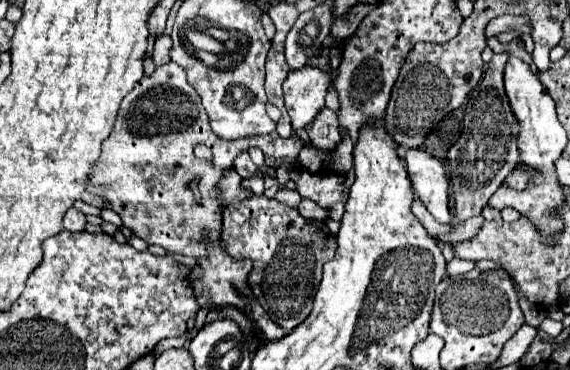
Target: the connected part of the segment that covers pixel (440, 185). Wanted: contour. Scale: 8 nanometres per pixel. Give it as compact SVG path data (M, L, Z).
M407 150L407 170L421 202L441 224L451 224L449 212L449 178L443 162L425 150Z

